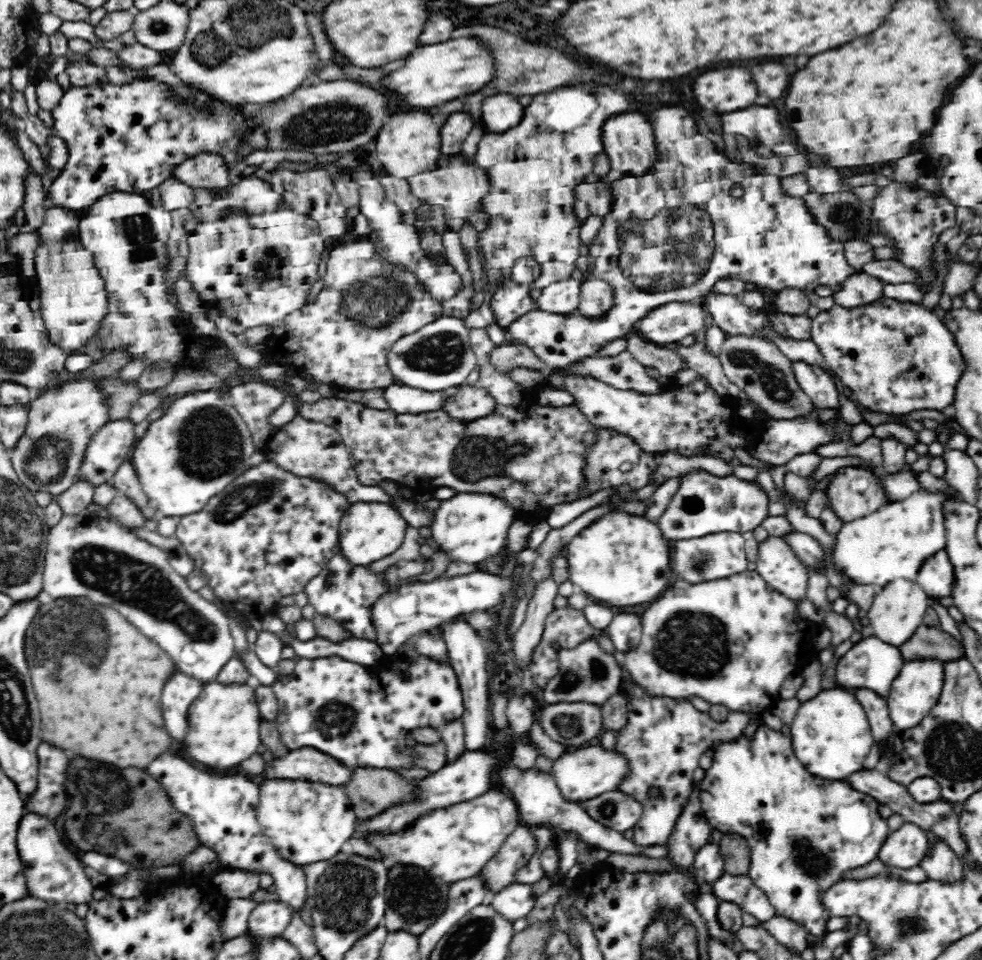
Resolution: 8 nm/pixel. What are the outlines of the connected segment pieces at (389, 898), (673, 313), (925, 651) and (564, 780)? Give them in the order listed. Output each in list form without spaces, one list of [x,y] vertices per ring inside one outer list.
[[[388,864],[388,880],[385,888],[386,912],[380,924],[389,932],[408,931],[422,934],[436,922],[447,907],[449,883],[415,865]]]
[[[666,303],[636,323],[634,331],[649,342],[666,344],[694,335],[706,326],[705,309],[692,303]]]
[[[922,625],[899,647],[904,661],[936,658],[945,663],[965,658],[964,644],[954,635],[936,627]]]
[[[590,745],[569,749],[569,752],[553,761],[550,772],[553,773],[563,798],[579,803],[600,796],[604,792],[618,791],[630,769],[629,760],[615,748],[609,750],[601,745]]]

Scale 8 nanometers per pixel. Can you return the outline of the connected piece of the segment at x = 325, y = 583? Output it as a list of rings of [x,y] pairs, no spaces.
[[[338,550],[325,564],[324,569],[316,575],[316,578],[308,582],[305,594],[317,614],[332,618],[356,638],[375,641],[377,630],[372,619],[374,604],[380,598],[386,598],[394,590],[385,584],[386,571],[376,573],[370,569],[369,565],[355,565],[345,557],[345,554],[341,553],[341,550]]]

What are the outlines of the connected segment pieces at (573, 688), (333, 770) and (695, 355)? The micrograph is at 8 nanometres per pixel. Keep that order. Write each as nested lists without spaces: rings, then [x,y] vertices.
[[[586,642],[574,650],[562,649],[556,646],[560,666],[556,678],[550,679],[548,686],[541,689],[544,702],[556,704],[559,702],[586,702],[601,707],[613,695],[621,692],[622,669],[616,663],[613,654],[601,651],[596,642]]]
[[[300,748],[300,750],[291,750],[288,756],[282,758],[282,766],[276,764],[276,768],[284,770],[268,770],[263,772],[263,776],[268,778],[302,778],[310,782],[324,782],[332,786],[340,786],[348,782],[348,772],[350,769],[339,761],[336,761],[330,755],[320,752],[315,748]]]
[[[701,339],[692,346],[679,347],[677,353],[687,362],[687,368],[692,368],[704,376],[711,388],[719,395],[736,398],[740,394],[738,386],[724,374],[720,359],[706,351],[706,345]]]

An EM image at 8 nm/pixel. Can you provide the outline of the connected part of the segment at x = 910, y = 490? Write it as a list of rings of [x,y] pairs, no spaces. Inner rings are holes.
[[[858,464],[858,467],[870,471],[870,473],[880,477],[884,495],[886,495],[886,502],[898,502],[906,500],[910,494],[914,494],[916,490],[920,490],[921,486],[914,475],[914,471],[900,471],[896,474],[888,474],[880,469],[870,466],[870,464]]]

